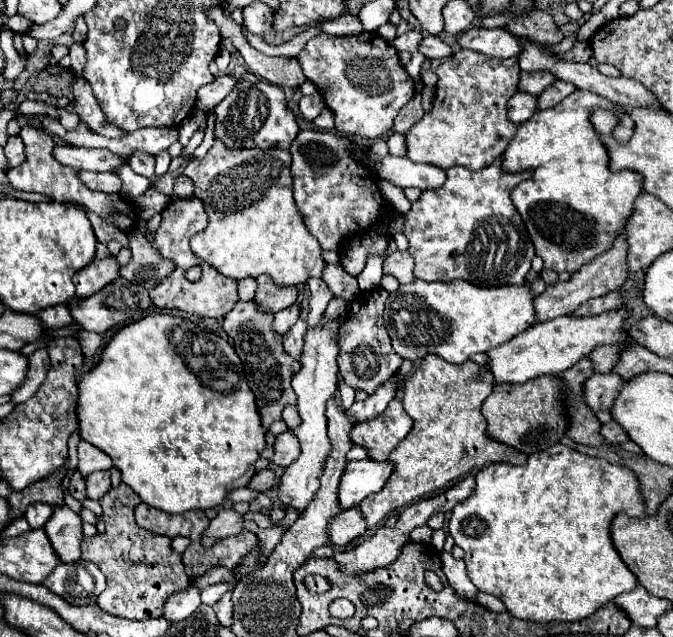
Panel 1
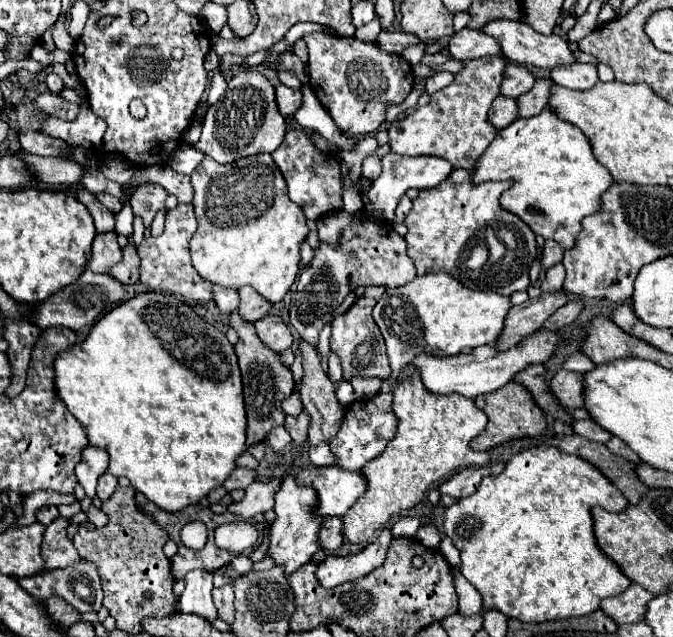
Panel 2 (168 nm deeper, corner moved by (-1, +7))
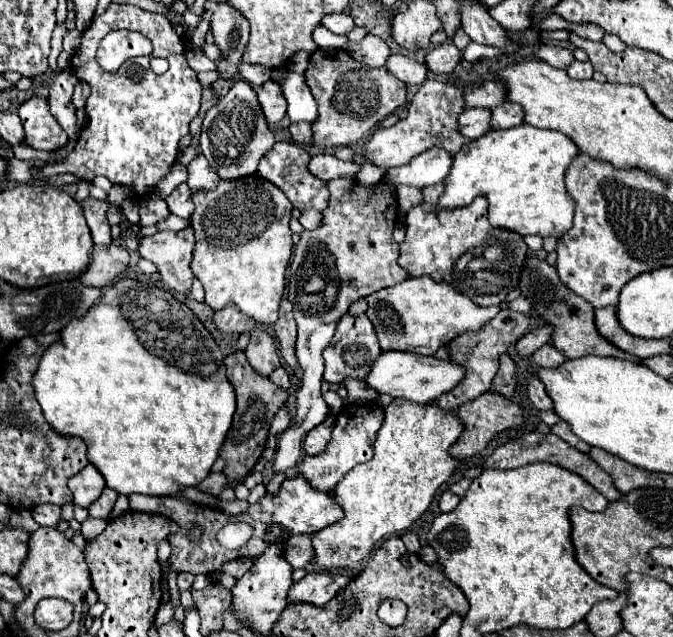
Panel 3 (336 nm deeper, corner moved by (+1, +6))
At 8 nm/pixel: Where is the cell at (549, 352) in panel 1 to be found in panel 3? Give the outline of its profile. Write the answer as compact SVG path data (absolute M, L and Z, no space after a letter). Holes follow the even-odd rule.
M381 352L369 374L363 378L363 382L379 394L389 394L391 398L403 398L417 404L425 404L429 400L439 398L439 394L453 390L453 386L457 386L461 380L463 368L455 366L453 362L411 352Z

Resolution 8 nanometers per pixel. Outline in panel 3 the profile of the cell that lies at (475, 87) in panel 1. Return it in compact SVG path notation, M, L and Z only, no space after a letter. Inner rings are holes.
M435 80L423 82L409 104L409 116L391 128L377 128L371 140L363 146L363 158L379 168L389 170L407 164L413 156L433 146L445 148L449 154L457 154L465 142L465 138L457 132L457 116L463 112L461 96L463 88Z

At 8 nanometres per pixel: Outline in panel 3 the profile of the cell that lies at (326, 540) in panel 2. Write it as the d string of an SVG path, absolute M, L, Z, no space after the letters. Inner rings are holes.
M299 534L299 536L287 538L287 542L283 544L283 556L291 564L293 570L305 568L305 564L313 558L311 536L309 534Z

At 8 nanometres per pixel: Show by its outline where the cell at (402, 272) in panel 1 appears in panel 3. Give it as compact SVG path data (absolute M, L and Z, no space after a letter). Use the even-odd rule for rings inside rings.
M339 176L327 182L329 188L329 206L323 210L323 220L321 226L317 226L315 230L303 230L301 240L295 246L291 264L289 264L289 286L287 286L287 300L295 306L293 314L295 314L295 322L299 328L297 334L297 344L295 344L295 356L299 360L299 366L303 368L303 378L301 378L301 386L297 390L295 396L295 422L291 428L287 428L281 438L279 438L279 448L273 460L273 470L275 472L287 472L289 468L297 466L299 458L301 458L301 440L303 436L319 426L327 414L329 408L321 396L321 380L323 380L323 350L329 346L329 342L333 340L335 334L335 326L339 322L339 318L343 314L347 314L349 306L359 300L359 298L367 298L369 294L387 288L387 286L395 286L403 280L409 278L409 274L397 264L397 256L399 256L399 246L393 240L393 228L395 228L395 220L397 220L397 192L395 186L391 182L377 182L373 186L361 186L355 176Z

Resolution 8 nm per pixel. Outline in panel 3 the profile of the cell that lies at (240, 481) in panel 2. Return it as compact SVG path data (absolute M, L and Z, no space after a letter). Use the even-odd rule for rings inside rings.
M209 474L203 482L197 484L197 490L205 492L205 494L213 494L213 496L219 496L219 492L227 486L227 478L223 478L223 474Z

